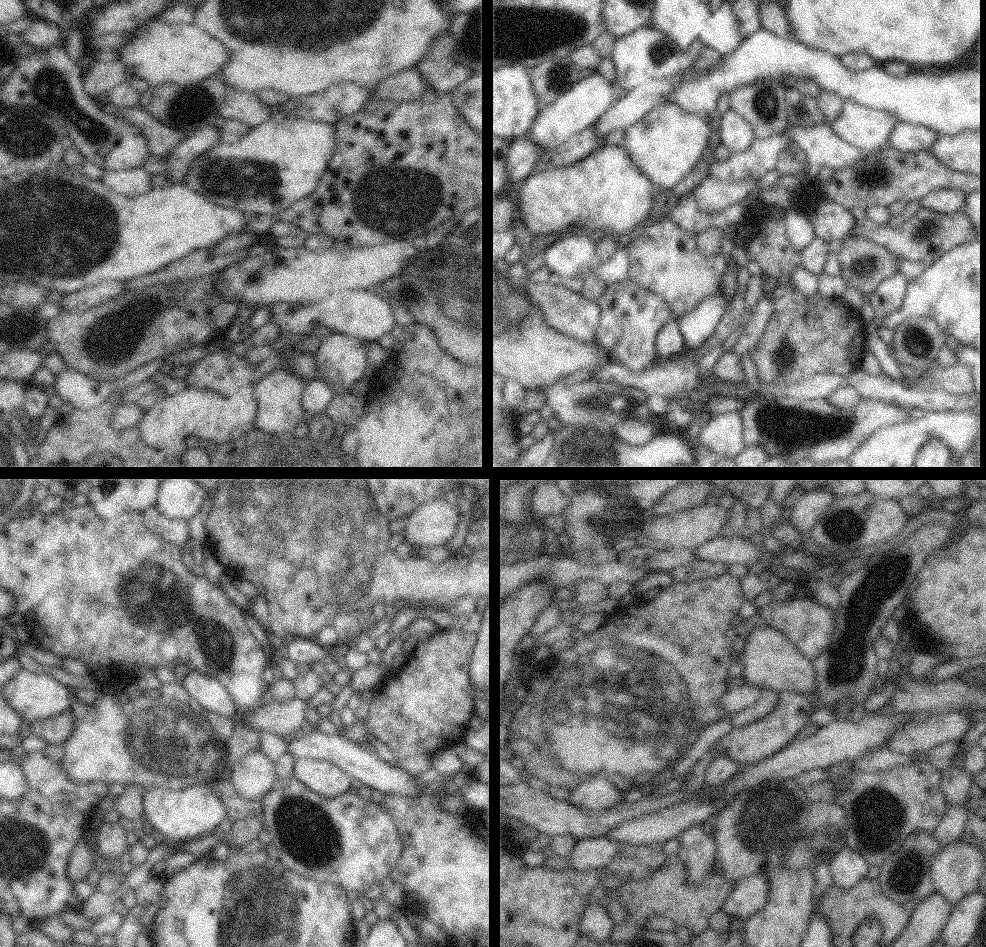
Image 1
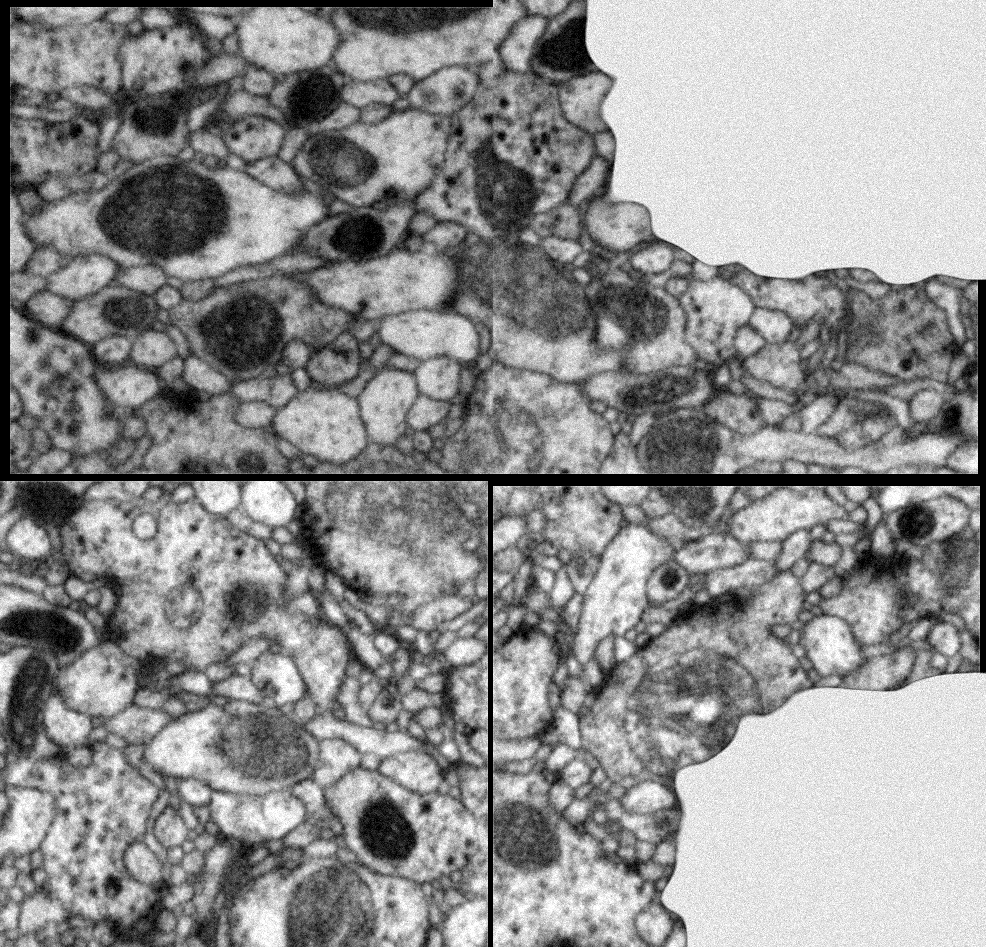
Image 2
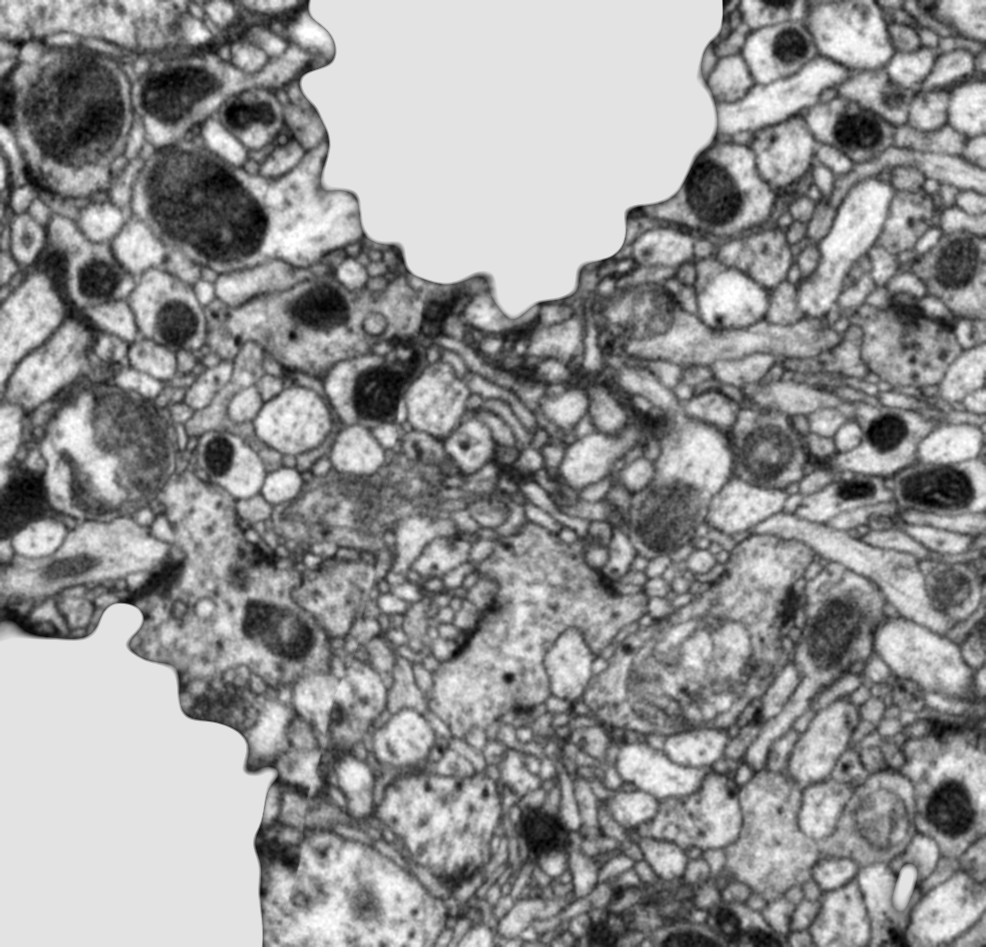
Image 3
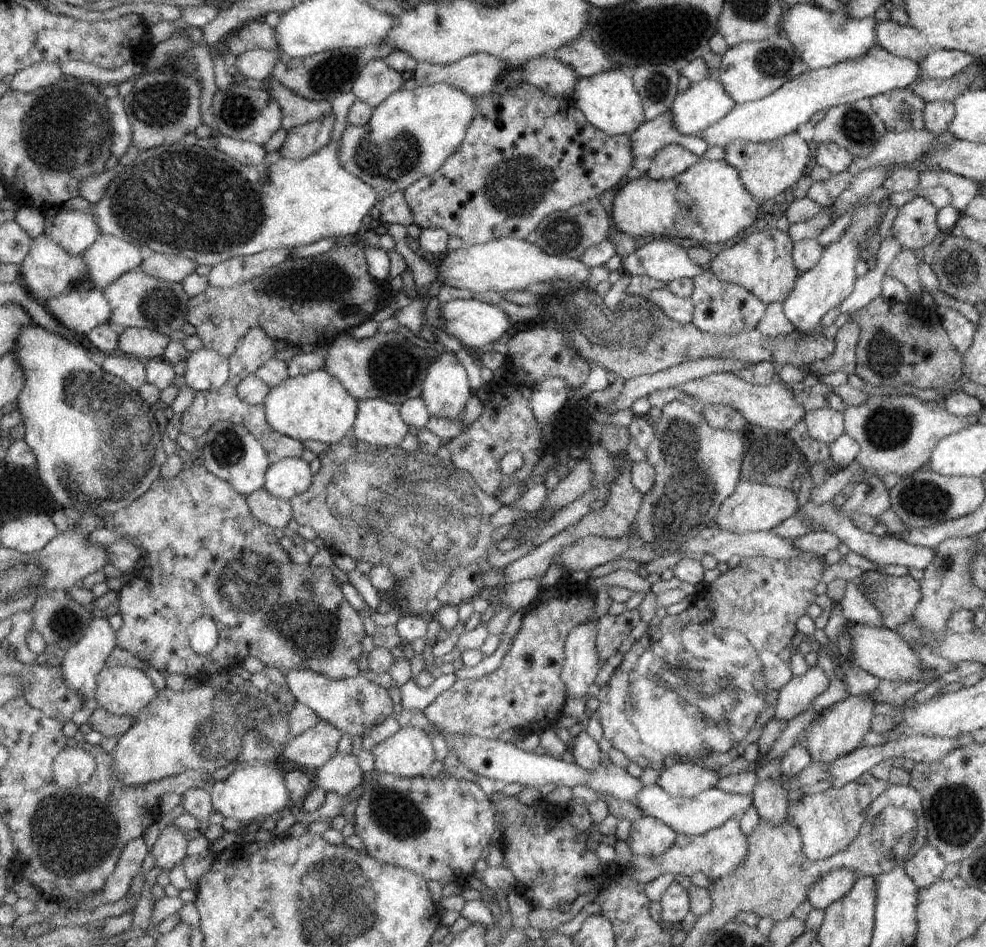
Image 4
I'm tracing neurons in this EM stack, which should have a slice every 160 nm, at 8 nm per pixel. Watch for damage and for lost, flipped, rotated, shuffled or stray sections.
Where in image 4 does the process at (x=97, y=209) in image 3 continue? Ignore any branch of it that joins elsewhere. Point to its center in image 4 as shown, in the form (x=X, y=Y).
(x=77, y=231)

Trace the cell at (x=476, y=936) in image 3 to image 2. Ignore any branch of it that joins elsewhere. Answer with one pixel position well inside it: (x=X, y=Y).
(x=467, y=929)

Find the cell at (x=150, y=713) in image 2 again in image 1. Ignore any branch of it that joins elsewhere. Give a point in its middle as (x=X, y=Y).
(x=55, y=731)

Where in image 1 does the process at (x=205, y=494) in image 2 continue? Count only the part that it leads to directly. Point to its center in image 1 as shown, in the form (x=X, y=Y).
(x=113, y=495)

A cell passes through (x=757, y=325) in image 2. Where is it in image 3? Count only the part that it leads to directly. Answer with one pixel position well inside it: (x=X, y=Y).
(x=862, y=214)

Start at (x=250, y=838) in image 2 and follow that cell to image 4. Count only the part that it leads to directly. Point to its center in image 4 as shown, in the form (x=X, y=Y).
(x=254, y=793)

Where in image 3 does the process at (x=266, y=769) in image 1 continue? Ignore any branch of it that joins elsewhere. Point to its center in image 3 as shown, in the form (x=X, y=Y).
(x=356, y=777)

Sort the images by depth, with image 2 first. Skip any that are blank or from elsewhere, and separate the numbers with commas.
2, 1, 4, 3

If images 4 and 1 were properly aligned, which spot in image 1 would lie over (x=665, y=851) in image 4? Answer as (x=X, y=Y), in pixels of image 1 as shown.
(x=591, y=866)

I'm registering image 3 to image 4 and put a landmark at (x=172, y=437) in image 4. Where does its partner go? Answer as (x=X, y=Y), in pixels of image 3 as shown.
(x=176, y=450)

